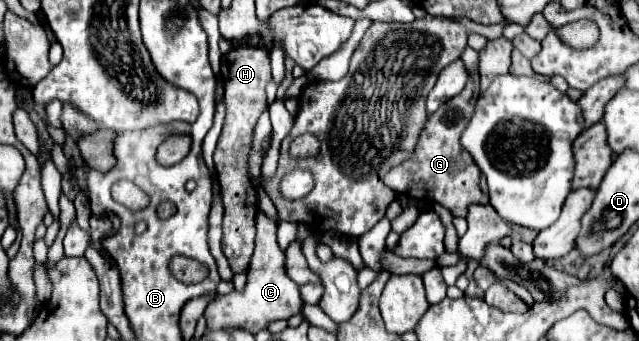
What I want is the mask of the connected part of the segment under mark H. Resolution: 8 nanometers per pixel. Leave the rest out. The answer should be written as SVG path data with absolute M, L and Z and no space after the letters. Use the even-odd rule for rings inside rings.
M233 48L221 59L221 76L224 80L223 102L227 108L223 132L219 136L219 144L215 150L215 168L217 180L223 194L225 218L223 218L223 254L229 260L231 270L243 272L249 268L249 260L255 246L255 216L257 216L257 194L245 172L245 156L249 154L249 136L253 136L253 128L259 116L267 110L265 86L271 80L269 68L269 52L267 50L251 50L251 48Z

